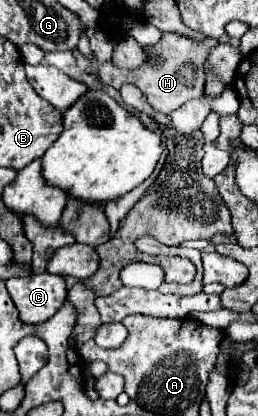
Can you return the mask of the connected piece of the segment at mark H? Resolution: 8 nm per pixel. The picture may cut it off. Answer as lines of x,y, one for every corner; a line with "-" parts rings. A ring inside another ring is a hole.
163,32
161,40
157,44
145,46
147,52
147,60
135,68
135,70
127,70
127,68
117,68
113,62
99,62
93,54
91,58
87,58
85,54
81,54
77,48
71,50
75,54
75,60
79,62
79,68
87,74
97,74
97,78
113,88
119,88
125,82
135,84
147,98
147,102
159,110
159,112
173,112
177,110
181,104
185,104
187,100
193,98
201,98
205,94
205,70
203,70
203,62
209,56
209,52
219,46
219,40
205,36
203,40
193,40
189,36
183,36
179,32
-
151,58
159,58
159,62
149,62

